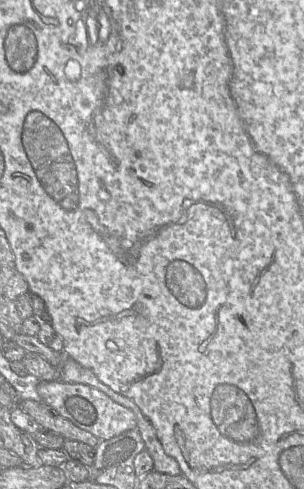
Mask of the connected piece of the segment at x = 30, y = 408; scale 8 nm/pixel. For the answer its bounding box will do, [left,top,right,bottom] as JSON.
[16,400,100,449]

